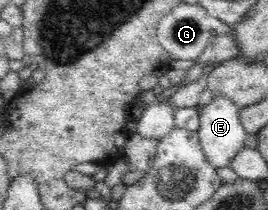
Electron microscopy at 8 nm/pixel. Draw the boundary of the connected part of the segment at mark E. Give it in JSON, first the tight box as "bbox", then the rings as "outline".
{"bbox":[197,95,247,168],"outline":[[[219,95],[213,97],[210,103],[203,105],[198,103],[197,108],[200,113],[200,125],[197,132],[207,160],[216,168],[230,166],[235,155],[246,147],[247,130],[243,128],[239,106],[231,98]]]}

